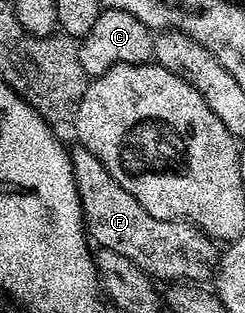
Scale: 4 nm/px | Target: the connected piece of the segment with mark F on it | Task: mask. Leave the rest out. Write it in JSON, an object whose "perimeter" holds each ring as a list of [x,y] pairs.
{"perimeter":[[[78,145],[69,151],[73,165],[73,177],[79,194],[79,204],[83,210],[83,225],[90,242],[96,248],[113,249],[121,257],[129,257],[146,275],[156,281],[186,281],[202,284],[216,274],[221,251],[216,240],[193,224],[178,219],[158,219],[153,217],[89,153],[89,149]]]}

